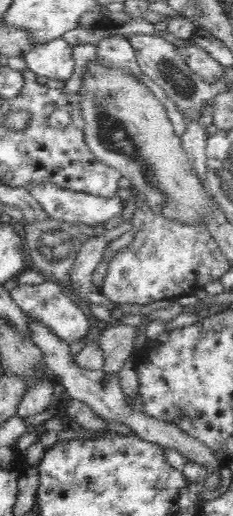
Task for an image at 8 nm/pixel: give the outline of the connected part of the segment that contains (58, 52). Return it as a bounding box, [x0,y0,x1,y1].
[24,37,74,80]

